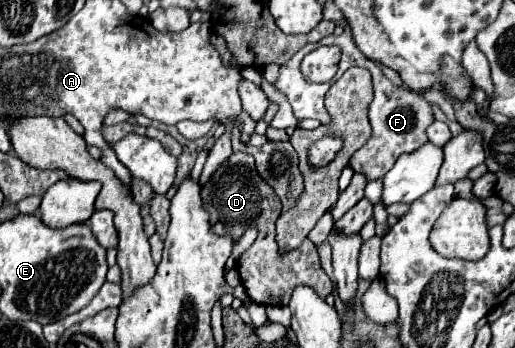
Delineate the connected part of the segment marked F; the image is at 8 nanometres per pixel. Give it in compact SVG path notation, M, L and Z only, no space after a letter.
M348 28L344 30L342 36L334 36L334 34L332 34L332 36L322 38L322 40L316 42L316 44L322 44L322 46L324 46L324 44L340 44L342 60L340 60L340 68L338 68L334 80L338 80L338 78L340 78L348 68L352 68L352 66L368 68L370 74L372 74L372 82L374 82L374 100L372 100L372 104L370 104L372 138L366 142L366 146L362 146L356 154L352 154L350 166L354 168L354 172L364 172L368 180L380 178L382 174L386 174L386 172L394 166L394 162L396 162L396 158L398 158L400 154L412 152L412 150L416 150L418 146L422 146L422 144L428 140L428 138L426 138L426 128L428 128L430 122L434 120L432 108L430 108L430 104L428 104L422 96L418 96L418 94L414 94L414 92L410 92L410 90L402 90L402 88L398 88L398 86L394 86L394 84L380 72L380 68L378 68L370 58L366 58L366 56L354 46L354 40L350 38L350 30L348 30Z

